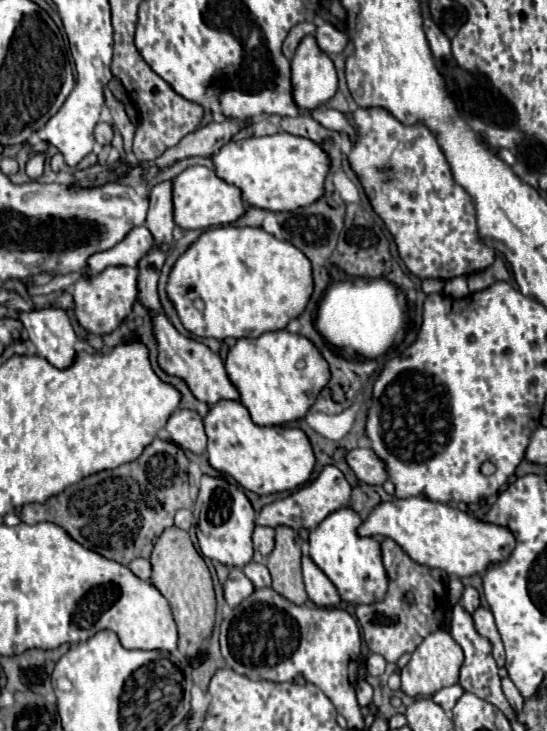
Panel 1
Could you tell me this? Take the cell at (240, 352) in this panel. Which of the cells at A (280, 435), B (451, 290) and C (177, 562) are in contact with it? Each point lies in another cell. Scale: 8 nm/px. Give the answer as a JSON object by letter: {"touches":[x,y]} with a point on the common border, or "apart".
{"A":{"touches":[258,423]},"B":"apart","C":"apart"}

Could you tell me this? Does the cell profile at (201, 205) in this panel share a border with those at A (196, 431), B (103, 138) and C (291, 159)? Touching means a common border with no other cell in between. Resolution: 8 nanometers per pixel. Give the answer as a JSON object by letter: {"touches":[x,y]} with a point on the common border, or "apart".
{"A":"apart","B":"apart","C":{"touches":[232,184]}}

